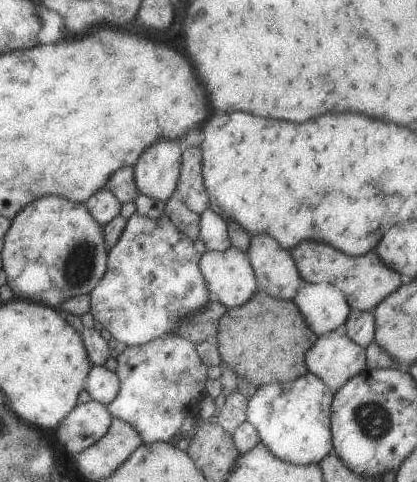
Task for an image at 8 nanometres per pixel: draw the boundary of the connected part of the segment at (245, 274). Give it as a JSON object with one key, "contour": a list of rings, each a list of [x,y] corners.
{"contour":[[[237,247],[223,252],[207,250],[199,268],[214,299],[228,309],[247,303],[259,291],[249,255]]]}

